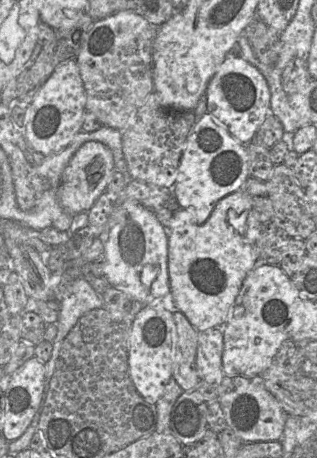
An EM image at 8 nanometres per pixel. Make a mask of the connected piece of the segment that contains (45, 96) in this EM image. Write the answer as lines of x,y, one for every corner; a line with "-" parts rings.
75,59
56,67
29,104
25,116
24,137
30,149
44,157
65,149
82,131
86,94

